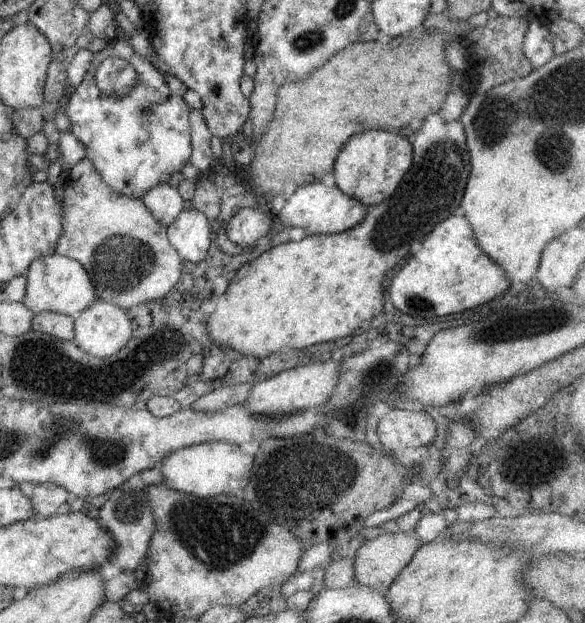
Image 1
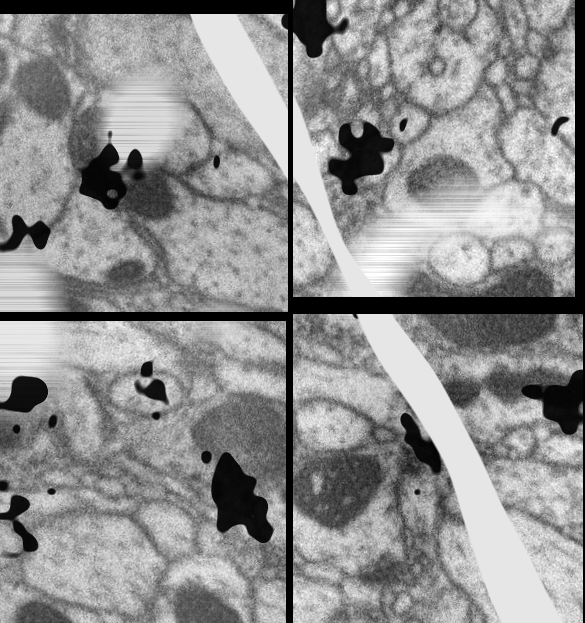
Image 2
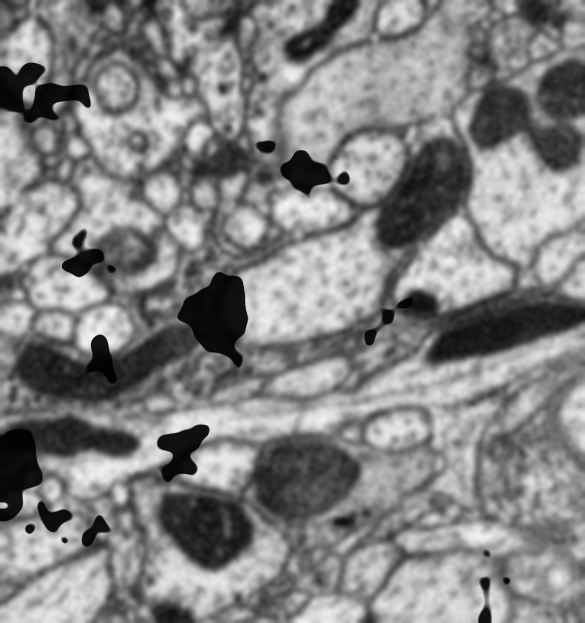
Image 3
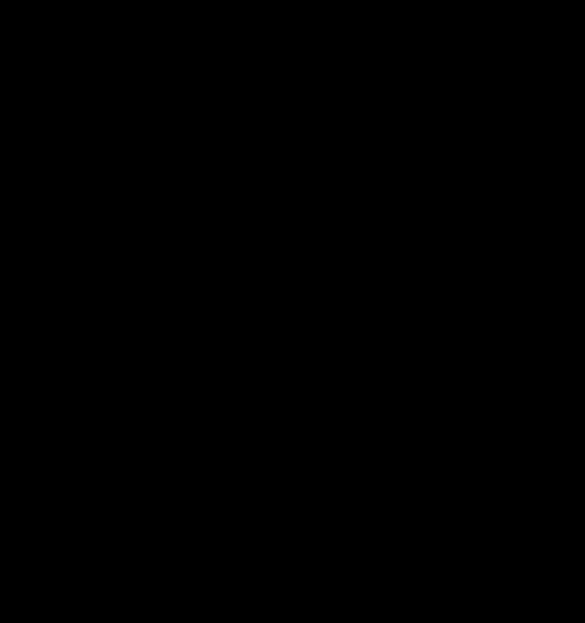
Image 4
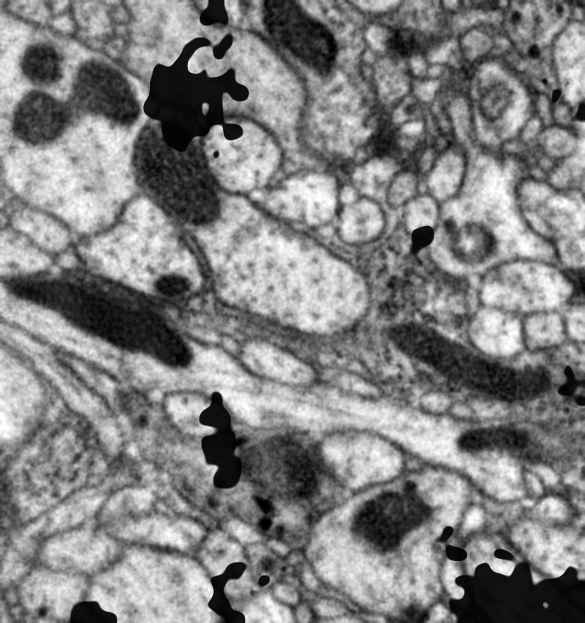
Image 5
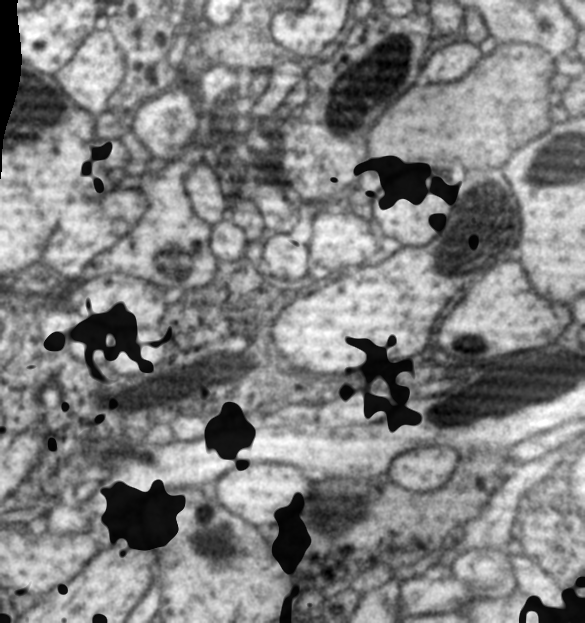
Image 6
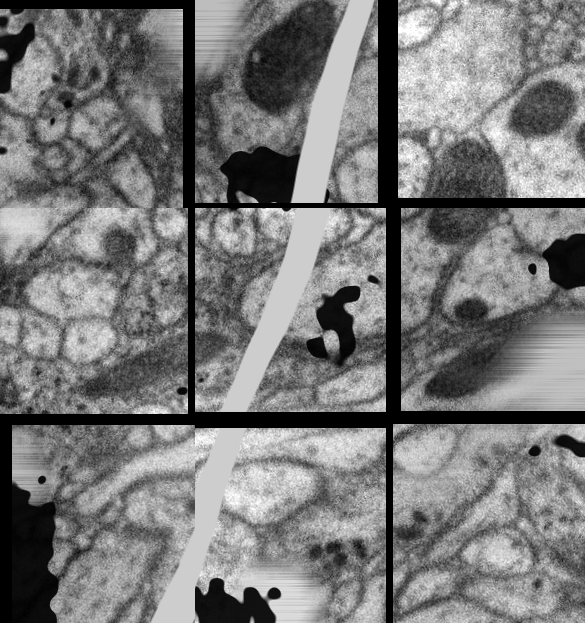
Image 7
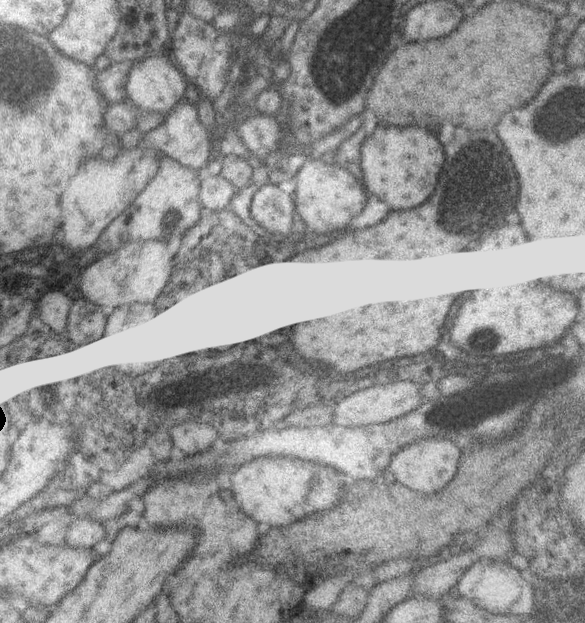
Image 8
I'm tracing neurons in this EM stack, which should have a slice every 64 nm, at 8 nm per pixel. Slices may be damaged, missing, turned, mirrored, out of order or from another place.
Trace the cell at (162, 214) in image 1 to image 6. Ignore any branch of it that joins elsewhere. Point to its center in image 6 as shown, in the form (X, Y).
(207, 198)

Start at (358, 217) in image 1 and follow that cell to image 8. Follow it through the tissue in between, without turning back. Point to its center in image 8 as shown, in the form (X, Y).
(327, 196)

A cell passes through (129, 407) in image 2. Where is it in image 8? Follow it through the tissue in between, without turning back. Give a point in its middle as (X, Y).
(427, 466)

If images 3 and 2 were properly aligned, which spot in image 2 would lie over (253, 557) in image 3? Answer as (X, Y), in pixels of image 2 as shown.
(297, 514)

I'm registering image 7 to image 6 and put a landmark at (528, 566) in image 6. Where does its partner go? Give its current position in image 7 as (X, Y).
(541, 541)

